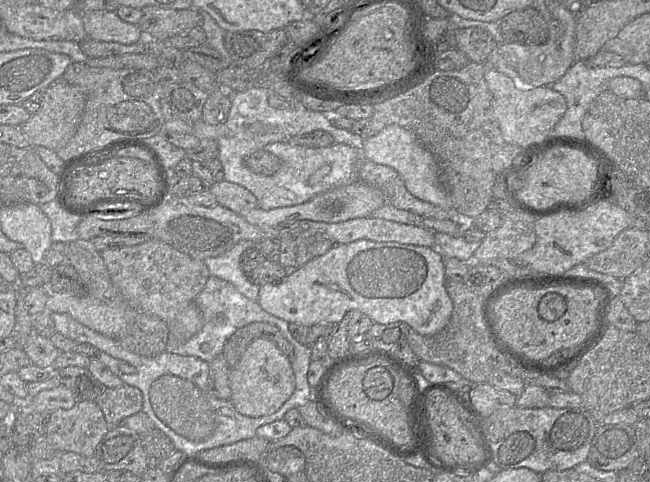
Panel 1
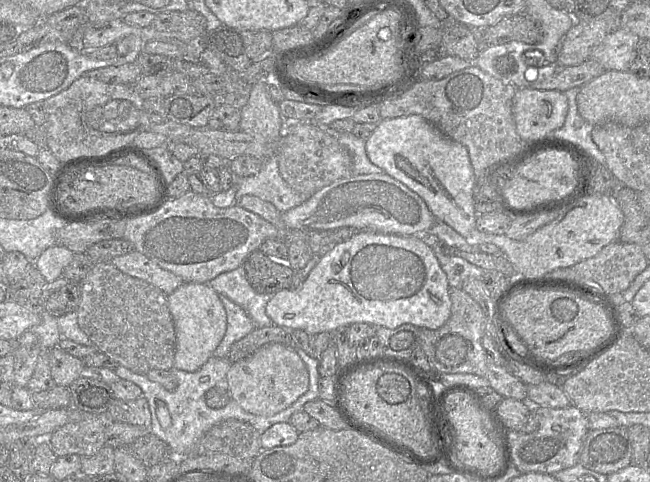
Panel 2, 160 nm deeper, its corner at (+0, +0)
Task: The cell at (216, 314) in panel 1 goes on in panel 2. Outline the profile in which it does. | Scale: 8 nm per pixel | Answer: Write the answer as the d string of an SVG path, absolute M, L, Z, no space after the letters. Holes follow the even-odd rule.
M219 295L227 314L227 330L213 356L227 358L232 345L255 329L255 323L237 304L224 295Z

